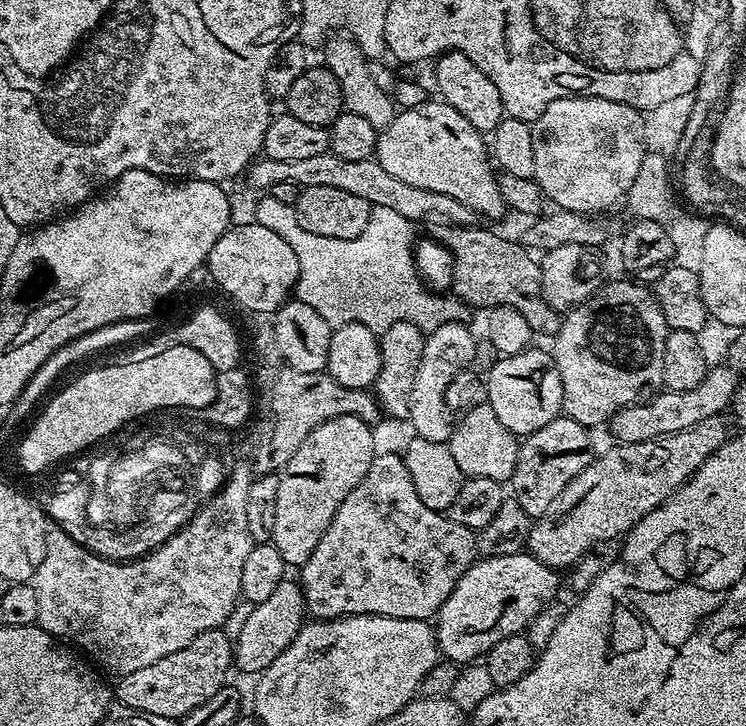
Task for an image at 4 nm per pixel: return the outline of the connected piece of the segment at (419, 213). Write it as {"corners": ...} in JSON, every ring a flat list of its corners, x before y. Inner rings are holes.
{"corners":[[331,150,317,154,311,158,297,158,291,162,278,162,260,158,247,169,248,184,252,188,267,190,274,186,274,182,294,182,299,188,310,186,335,186,338,190,346,190,349,194,358,194,358,198,366,198,366,202,373,208,386,206,402,214,402,218,419,222,428,220,429,225,433,224,463,224,471,225,474,214,458,198,450,198,450,194,434,194,434,190,422,190,418,186,409,186,401,182,386,170,376,159,363,160,362,162,350,162,346,158,338,158]]}

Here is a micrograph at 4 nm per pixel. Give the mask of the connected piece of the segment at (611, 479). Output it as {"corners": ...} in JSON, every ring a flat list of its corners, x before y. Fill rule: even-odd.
{"corners":[[721,415,711,416,686,430,650,438,646,442,613,443,611,445,613,448,606,449,601,456,599,453,592,459,590,466,586,466,586,470,582,470,582,474,575,476,566,486,566,490,562,490,560,500,564,502,572,500,572,505,569,508,557,507,533,523,528,535,527,551,546,566,557,570,568,570,583,555,593,551,598,546,595,544,600,544,603,540,619,541,641,518,650,514,650,510,664,503,672,493,686,484,689,476,693,476,700,469,702,462,706,462,710,454,717,452,730,439,730,431,728,432,723,420]]}

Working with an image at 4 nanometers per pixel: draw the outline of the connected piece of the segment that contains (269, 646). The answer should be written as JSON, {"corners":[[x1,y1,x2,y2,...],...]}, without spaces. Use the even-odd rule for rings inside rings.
{"corners":[[286,578,278,582,277,588,270,593,266,602,251,605,247,609,248,617,240,624,240,633,234,636,234,664,244,672,259,674,264,672,290,642,300,632,306,623,306,605,304,590,295,579]]}

